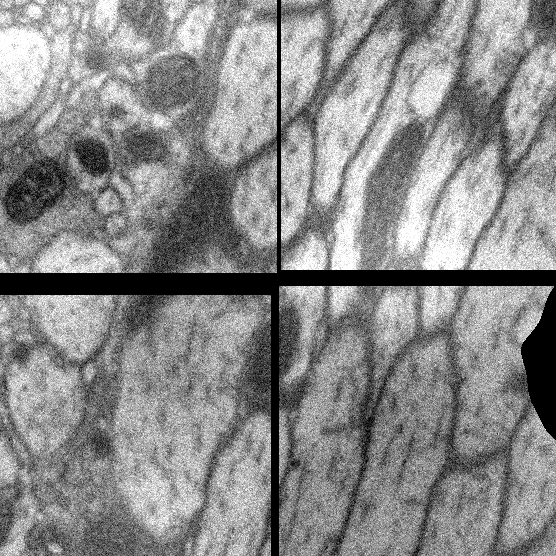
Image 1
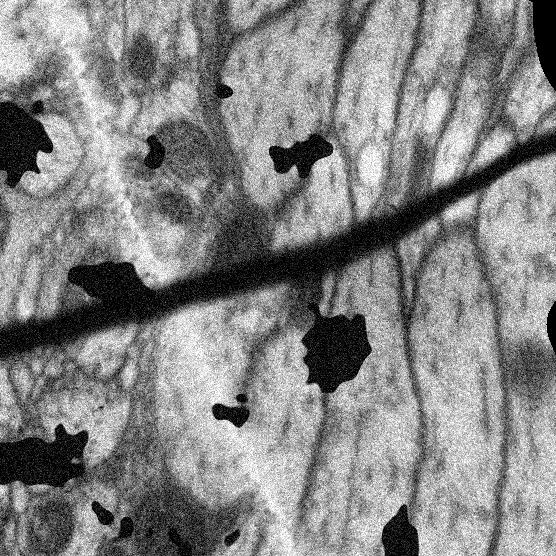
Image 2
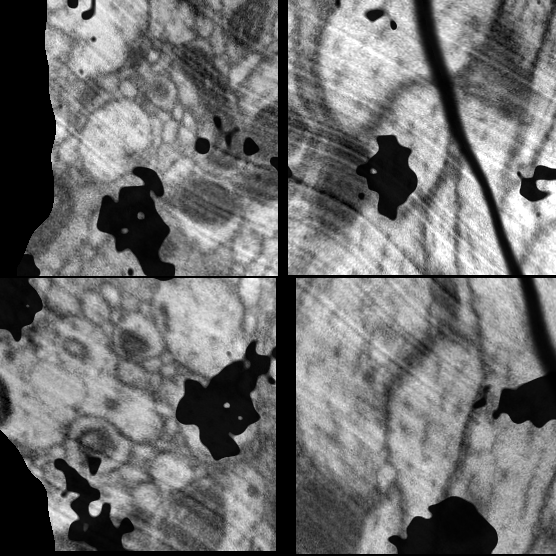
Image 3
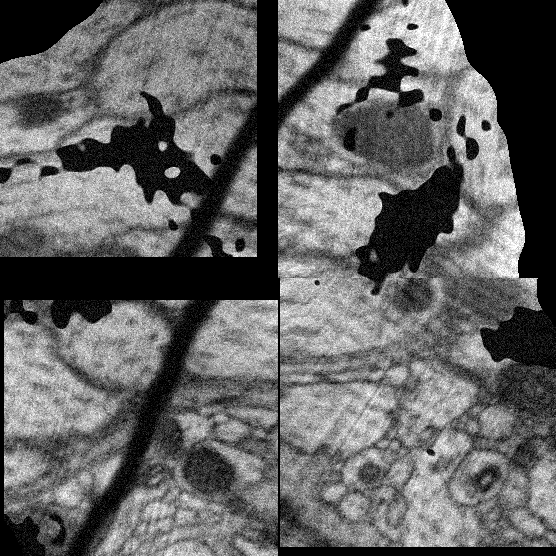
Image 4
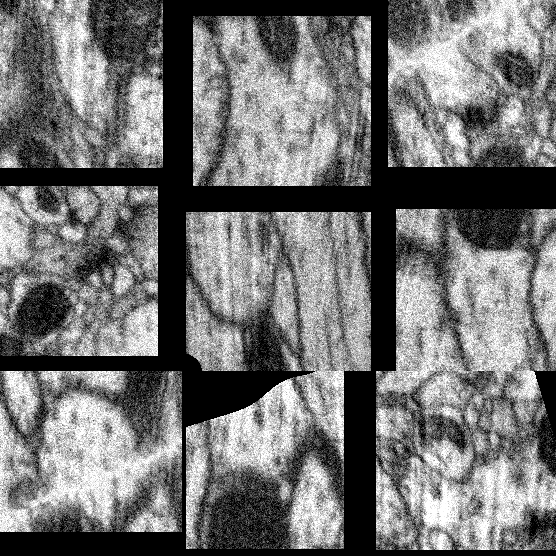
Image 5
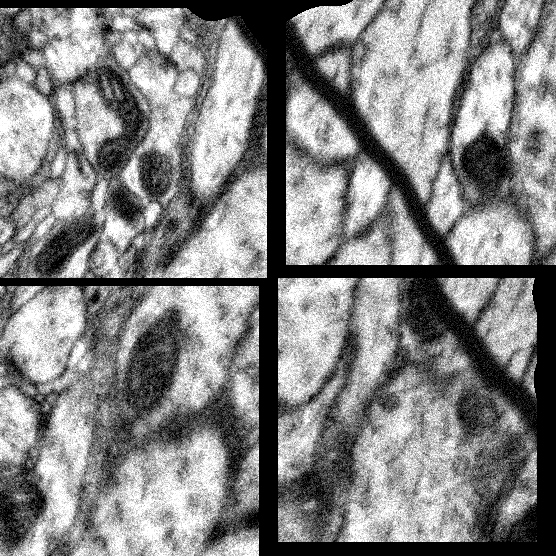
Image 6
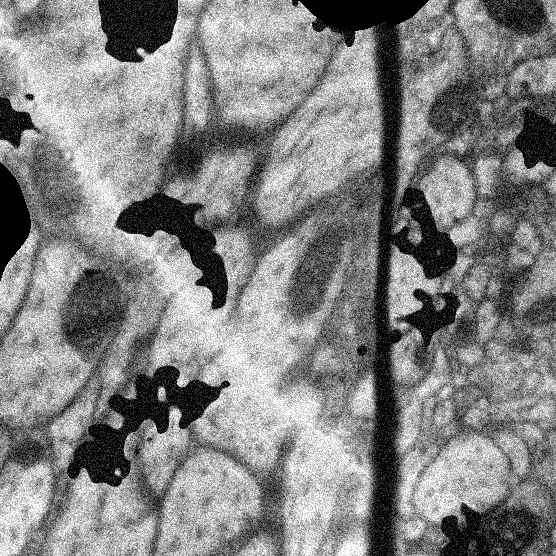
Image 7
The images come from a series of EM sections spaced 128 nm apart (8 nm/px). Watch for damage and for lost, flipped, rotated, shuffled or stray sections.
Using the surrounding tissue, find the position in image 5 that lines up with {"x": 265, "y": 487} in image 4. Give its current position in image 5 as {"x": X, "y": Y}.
{"x": 51, "y": 276}

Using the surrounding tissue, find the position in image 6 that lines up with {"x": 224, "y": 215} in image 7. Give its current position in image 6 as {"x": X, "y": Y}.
{"x": 284, "y": 392}

